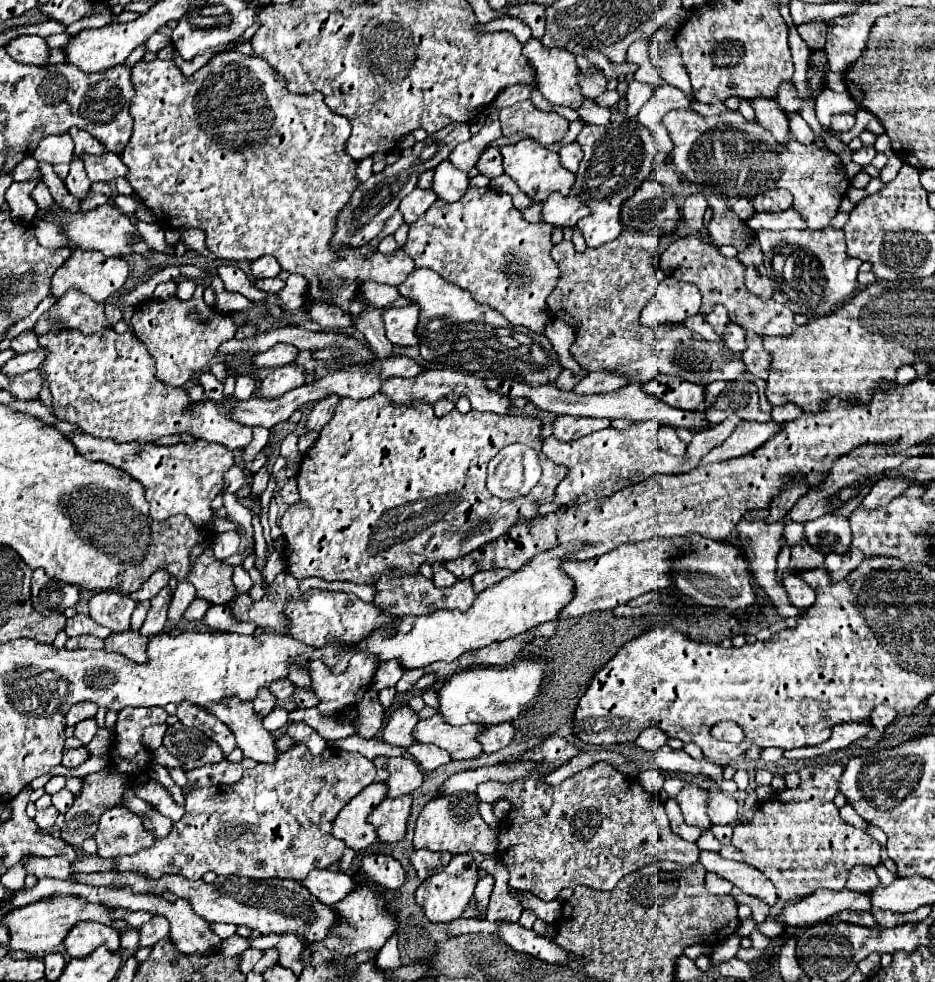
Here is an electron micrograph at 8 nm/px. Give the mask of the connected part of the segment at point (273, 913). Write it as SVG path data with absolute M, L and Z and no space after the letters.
M98 871L98 873L72 873L70 879L84 883L84 885L102 885L102 887L114 887L114 889L130 889L132 893L156 893L162 895L164 891L174 893L176 897L186 899L192 909L206 917L210 923L234 923L234 925L246 925L248 929L256 929L262 935L284 935L292 933L300 937L306 945L322 941L332 927L340 921L338 913L330 907L318 901L306 887L302 887L298 881L292 879L246 879L246 877L216 877L214 883L204 883L202 879L190 881L182 875L160 875L160 877L148 877L140 871Z

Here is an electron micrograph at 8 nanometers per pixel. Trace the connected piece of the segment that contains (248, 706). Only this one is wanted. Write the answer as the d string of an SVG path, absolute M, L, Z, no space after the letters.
M230 699L218 705L210 705L208 709L230 727L244 757L252 757L260 763L274 763L282 755L282 751L276 747L272 733L264 729L262 717L254 711L252 701Z

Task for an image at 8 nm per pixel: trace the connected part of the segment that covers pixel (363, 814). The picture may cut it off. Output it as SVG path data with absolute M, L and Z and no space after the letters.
M382 781L370 783L354 801L342 807L338 813L334 825L332 825L332 835L338 839L344 839L348 847L354 851L360 851L376 841L376 833L372 825L366 821L366 817L386 799L388 795L388 785Z

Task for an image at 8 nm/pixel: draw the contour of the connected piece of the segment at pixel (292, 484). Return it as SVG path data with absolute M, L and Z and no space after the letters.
M288 479L286 485L280 491L280 497L284 503L296 503L298 501L298 489L296 489L296 481Z

